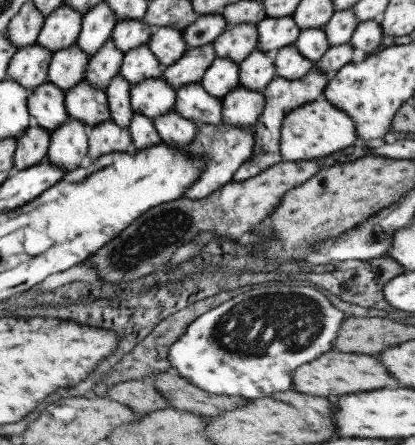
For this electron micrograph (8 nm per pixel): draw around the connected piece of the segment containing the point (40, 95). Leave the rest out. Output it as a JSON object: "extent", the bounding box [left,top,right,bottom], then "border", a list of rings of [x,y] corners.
{"extent":[26,81,68,132],"border":[[[49,81],[37,85],[27,96],[26,101],[26,108],[32,123],[45,131],[51,132],[57,129],[68,119],[64,92]]]}

